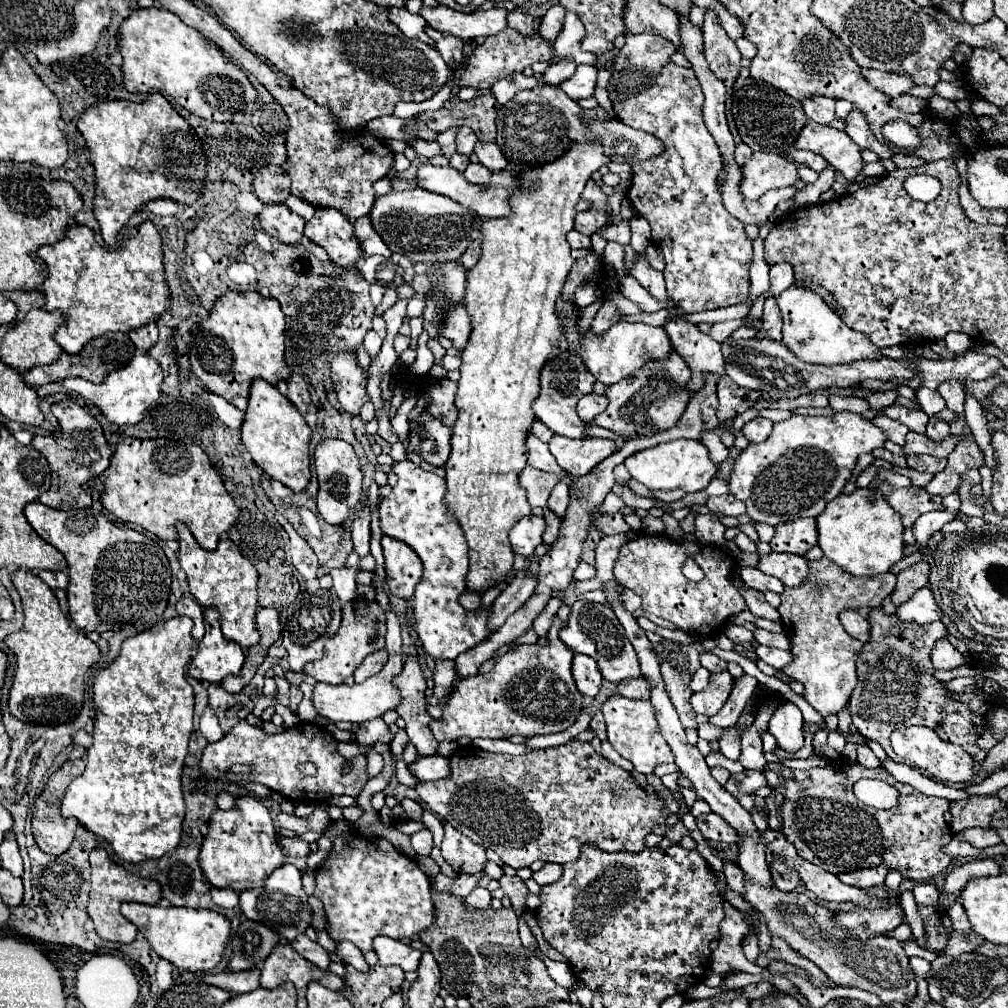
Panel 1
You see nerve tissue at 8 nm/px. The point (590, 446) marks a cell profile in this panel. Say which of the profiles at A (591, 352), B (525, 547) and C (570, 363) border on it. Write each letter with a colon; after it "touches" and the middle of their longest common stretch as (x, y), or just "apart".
A: apart
B: apart
C: touches (569, 437)

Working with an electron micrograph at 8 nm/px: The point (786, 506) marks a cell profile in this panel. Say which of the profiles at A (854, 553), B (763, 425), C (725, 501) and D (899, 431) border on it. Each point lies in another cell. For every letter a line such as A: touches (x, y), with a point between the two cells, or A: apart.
A: touches (826, 504)
B: touches (766, 438)
C: touches (739, 499)
D: touches (881, 428)

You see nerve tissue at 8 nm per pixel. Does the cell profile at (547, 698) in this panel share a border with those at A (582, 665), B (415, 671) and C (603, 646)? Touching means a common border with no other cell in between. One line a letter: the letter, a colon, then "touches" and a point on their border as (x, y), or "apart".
A: touches (573, 677)
B: touches (432, 732)
C: touches (562, 642)

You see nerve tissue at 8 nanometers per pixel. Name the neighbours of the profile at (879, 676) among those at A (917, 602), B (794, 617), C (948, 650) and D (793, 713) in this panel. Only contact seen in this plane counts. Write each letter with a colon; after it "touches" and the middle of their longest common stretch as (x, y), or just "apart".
A: touches (916, 622)
B: touches (856, 673)
C: touches (933, 647)
D: apart

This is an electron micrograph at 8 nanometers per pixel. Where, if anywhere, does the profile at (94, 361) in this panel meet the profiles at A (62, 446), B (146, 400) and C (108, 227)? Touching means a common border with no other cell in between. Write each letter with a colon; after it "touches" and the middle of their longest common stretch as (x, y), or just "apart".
A: apart
B: touches (105, 375)
C: apart

